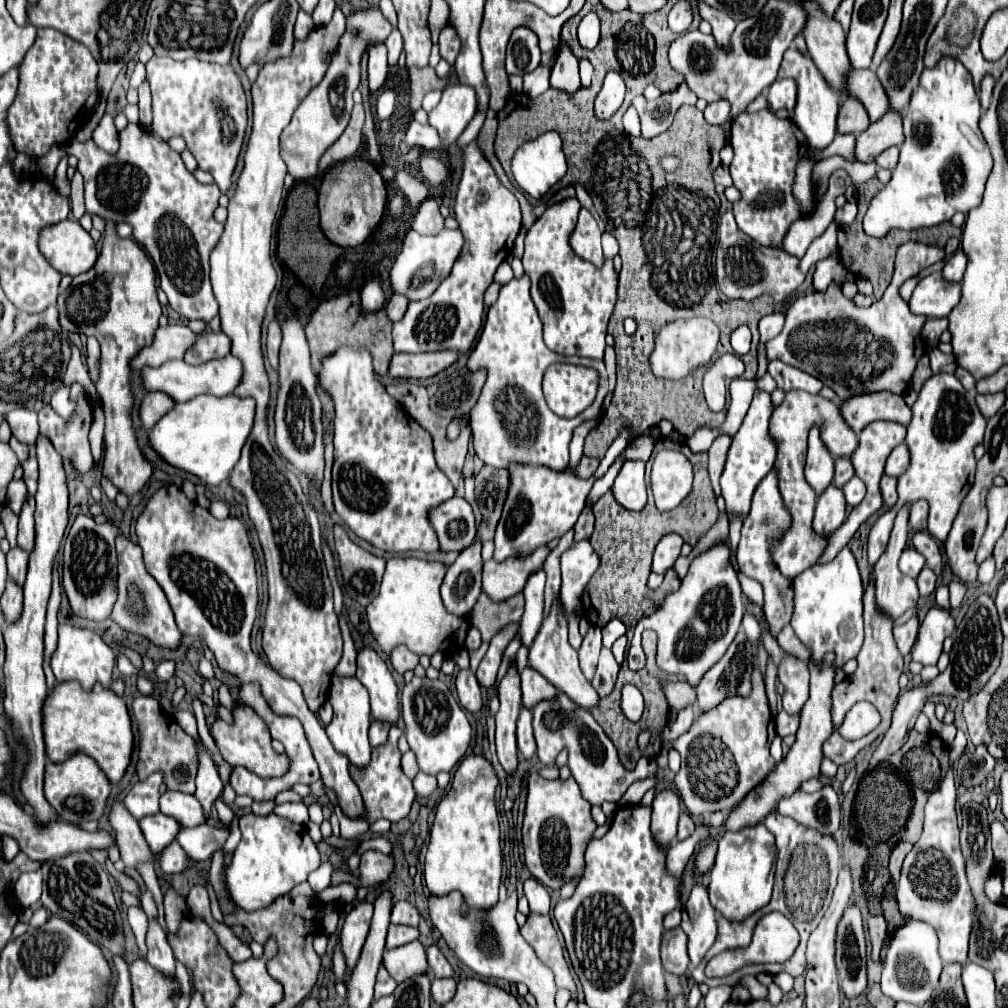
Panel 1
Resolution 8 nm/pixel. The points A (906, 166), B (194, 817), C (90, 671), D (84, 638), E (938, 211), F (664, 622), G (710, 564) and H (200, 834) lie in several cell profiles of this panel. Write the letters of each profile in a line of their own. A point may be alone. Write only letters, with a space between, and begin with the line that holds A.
A E
B
C D
F G
H

